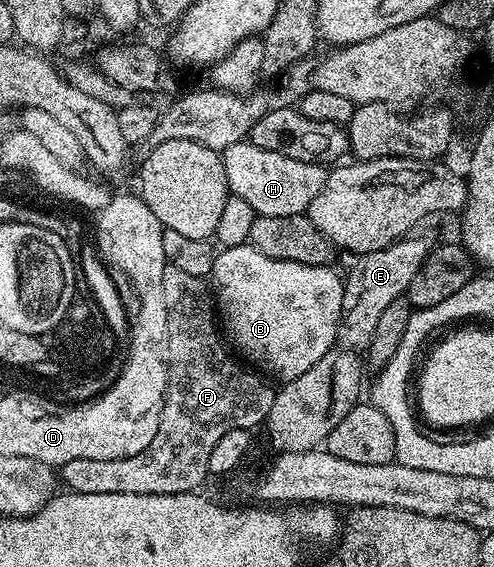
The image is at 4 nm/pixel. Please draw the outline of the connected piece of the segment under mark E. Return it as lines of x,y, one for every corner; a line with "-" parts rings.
416,233
355,260
356,264
349,269
348,275
343,276
342,313
336,330
336,343
341,348
357,353
367,352
374,337
374,328
378,325
378,317
382,317
390,301
401,298
407,292
410,281
414,281
414,273
418,273
424,264
429,250
430,243

